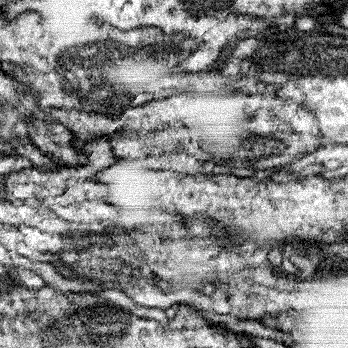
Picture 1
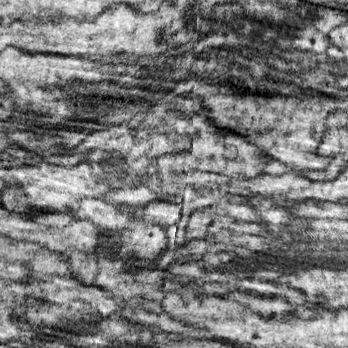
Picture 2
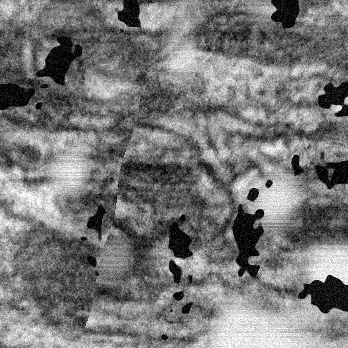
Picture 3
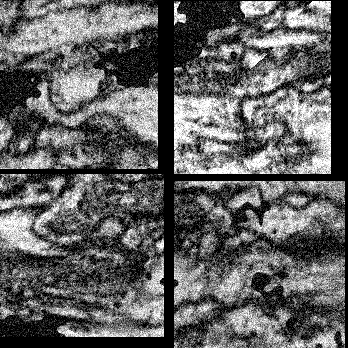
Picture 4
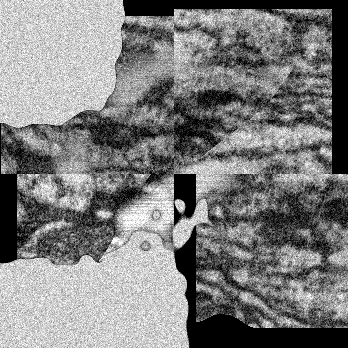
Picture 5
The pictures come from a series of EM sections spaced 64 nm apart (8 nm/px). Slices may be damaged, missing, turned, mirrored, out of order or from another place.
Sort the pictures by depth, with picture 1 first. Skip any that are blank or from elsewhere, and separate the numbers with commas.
1, 5, 2, 3, 4

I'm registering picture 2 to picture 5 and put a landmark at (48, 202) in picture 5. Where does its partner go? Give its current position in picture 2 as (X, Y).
(211, 21)

